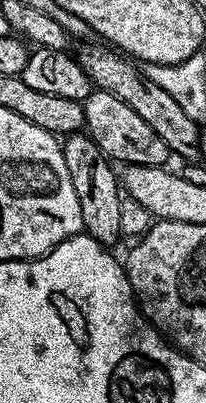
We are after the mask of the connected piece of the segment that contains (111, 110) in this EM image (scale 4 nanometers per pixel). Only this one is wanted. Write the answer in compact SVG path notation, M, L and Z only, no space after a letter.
M94 89L82 102L84 107L85 132L100 147L103 155L110 158L111 162L128 165L160 165L165 166L166 160L171 160L172 154L168 143L152 131L152 126L141 117L137 111L132 111L124 99L116 99L103 89Z

